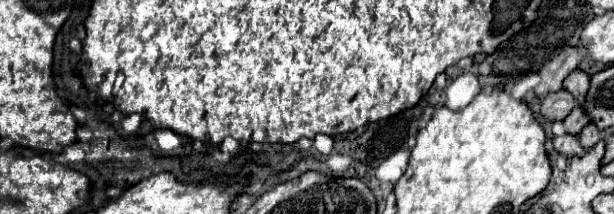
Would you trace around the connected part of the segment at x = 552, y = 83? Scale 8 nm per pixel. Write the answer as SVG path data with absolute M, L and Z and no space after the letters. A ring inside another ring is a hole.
M576 46L576 48L562 48L552 60L548 60L538 72L540 72L540 84L534 88L534 94L538 98L544 98L546 94L550 92L558 92L562 88L562 82L564 78L576 70L578 62L584 58L586 50L582 46Z

